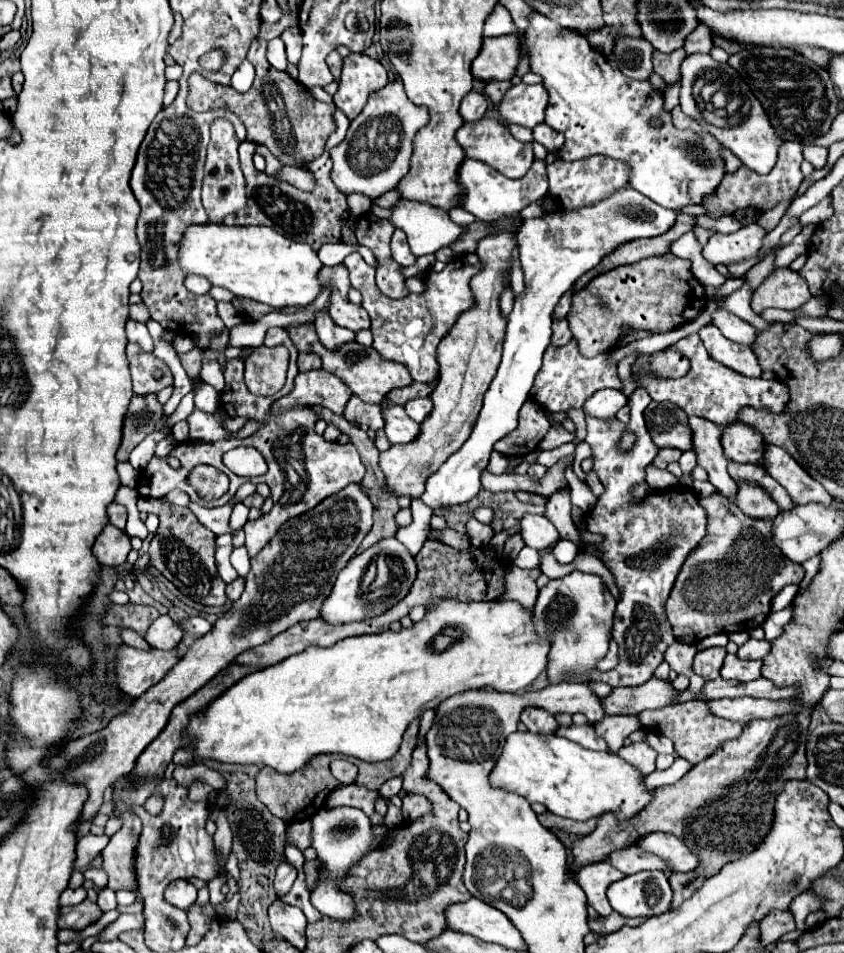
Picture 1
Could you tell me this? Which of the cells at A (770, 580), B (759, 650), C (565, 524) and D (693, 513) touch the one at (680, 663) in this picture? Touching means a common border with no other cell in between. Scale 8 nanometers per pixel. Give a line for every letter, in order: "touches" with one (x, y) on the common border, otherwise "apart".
A: touches (685, 643)
B: apart
C: apart
D: touches (666, 649)

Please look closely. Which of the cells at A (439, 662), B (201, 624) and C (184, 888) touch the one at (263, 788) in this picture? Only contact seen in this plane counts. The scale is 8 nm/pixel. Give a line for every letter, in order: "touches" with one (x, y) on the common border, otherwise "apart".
A: touches (304, 764)
B: apart
C: apart

